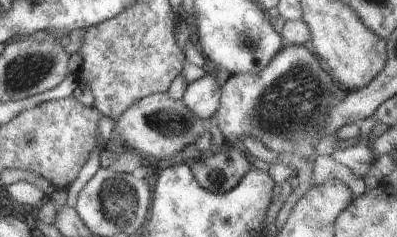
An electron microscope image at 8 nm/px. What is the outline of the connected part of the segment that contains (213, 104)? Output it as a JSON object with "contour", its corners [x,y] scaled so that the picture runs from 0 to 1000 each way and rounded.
{"contour":[[[542,287],[474,354],[458,409],[466,447],[501,498],[524,506],[557,439],[557,363],[544,342]]]}

